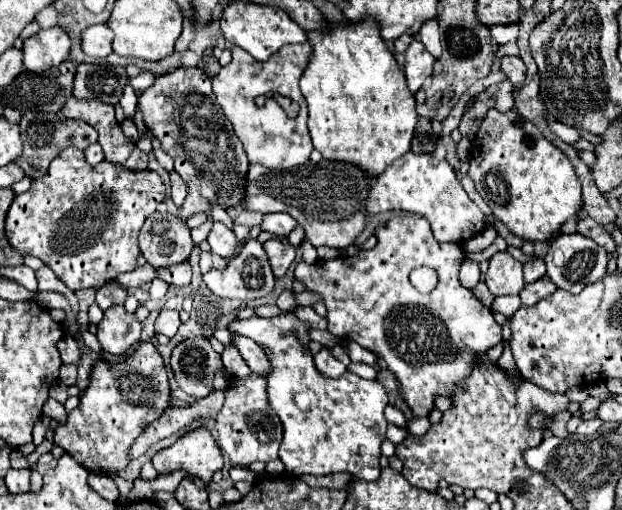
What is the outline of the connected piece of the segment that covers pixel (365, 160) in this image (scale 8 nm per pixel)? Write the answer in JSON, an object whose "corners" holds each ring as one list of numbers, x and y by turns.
{"corners":[[363,21,349,27,333,25,333,31,325,35,309,33,309,43,313,47,313,55,301,77,301,91,309,105,309,131,315,149,325,159,347,161,369,173,367,177,379,177,387,165,411,149,411,139,419,119,415,113,415,99,405,83,405,75,381,39,379,25,375,21]]}

